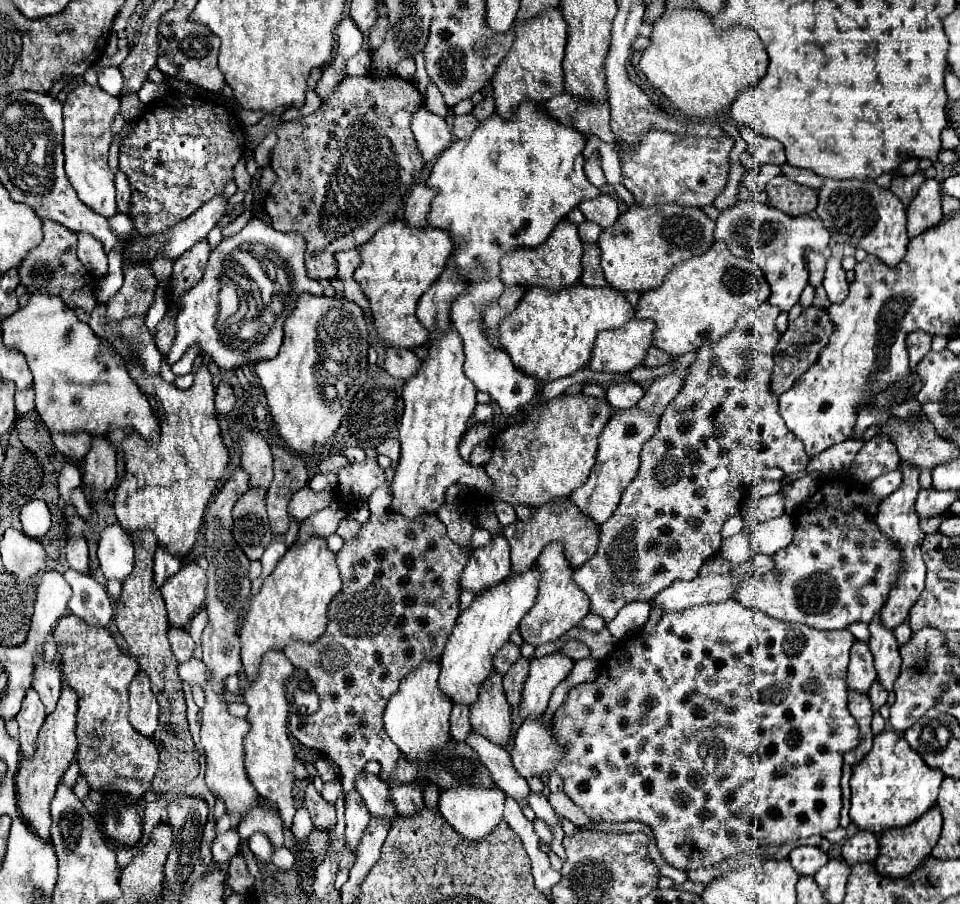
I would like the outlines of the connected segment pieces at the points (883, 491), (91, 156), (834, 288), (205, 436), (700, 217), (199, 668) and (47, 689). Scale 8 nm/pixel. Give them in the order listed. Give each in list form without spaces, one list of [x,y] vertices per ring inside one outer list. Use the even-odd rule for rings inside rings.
[[[896,469],[896,471],[884,473],[884,475],[878,477],[876,481],[872,481],[872,483],[868,485],[868,491],[870,491],[872,495],[884,499],[884,497],[888,497],[890,493],[894,493],[894,491],[900,487],[900,483],[902,483],[902,473],[900,473],[900,469]]]
[[[88,83],[72,89],[64,101],[64,155],[66,175],[82,203],[104,217],[116,215],[114,173],[108,169],[108,149],[112,143],[110,125],[120,111],[120,99]]]
[[[828,255],[824,289],[832,303],[842,303],[844,297],[848,295],[848,281],[846,271],[842,269],[842,255]]]
[[[128,365],[128,371],[142,391],[152,395],[158,403],[162,439],[160,445],[150,445],[138,433],[124,433],[122,429],[108,433],[108,441],[120,447],[126,459],[126,475],[116,489],[114,511],[126,533],[152,529],[162,549],[184,557],[196,543],[208,503],[230,461],[216,419],[212,375],[208,367],[202,365],[196,373],[194,387],[180,391],[162,377],[146,375],[140,365]]]
[[[632,205],[626,213],[618,217],[618,221],[612,227],[602,231],[598,247],[602,249],[604,277],[612,287],[622,293],[644,293],[658,289],[674,265],[694,255],[702,255],[712,243],[714,221],[700,207]]]
[[[190,659],[180,663],[180,679],[190,687],[204,687],[204,681],[208,681],[208,671],[204,669],[202,661]]]
[[[40,659],[36,663],[32,689],[38,691],[44,707],[46,707],[46,715],[56,709],[56,701],[60,697],[60,685],[62,685],[62,677],[60,677],[58,661],[46,663],[46,659]]]

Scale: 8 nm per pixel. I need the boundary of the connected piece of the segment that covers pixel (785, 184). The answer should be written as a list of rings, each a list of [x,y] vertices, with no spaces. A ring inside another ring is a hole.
[[[784,175],[774,177],[768,183],[766,193],[768,193],[768,203],[774,209],[782,209],[782,213],[788,213],[790,217],[810,215],[818,205],[818,193],[814,189],[794,183]]]

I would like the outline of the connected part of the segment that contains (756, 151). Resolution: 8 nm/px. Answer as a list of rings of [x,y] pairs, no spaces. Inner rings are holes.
[[[740,127],[740,135],[746,141],[746,151],[756,159],[758,165],[766,165],[766,163],[784,165],[786,163],[784,147],[780,145],[780,141],[762,137],[750,127]]]

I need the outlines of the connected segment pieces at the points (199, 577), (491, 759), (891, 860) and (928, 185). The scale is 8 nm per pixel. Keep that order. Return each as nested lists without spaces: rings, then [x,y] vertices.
[[[188,563],[162,585],[162,597],[172,627],[186,627],[186,623],[200,611],[206,599],[206,573],[200,565]]]
[[[470,733],[466,743],[480,755],[482,763],[488,767],[488,771],[492,773],[492,779],[498,783],[498,787],[508,797],[512,797],[516,803],[526,805],[526,799],[530,795],[530,787],[528,787],[526,779],[516,773],[508,751],[500,745],[494,745],[494,743],[486,741],[478,733]]]
[[[932,807],[928,813],[924,813],[918,821],[914,821],[908,827],[888,829],[880,837],[880,853],[878,853],[878,859],[874,861],[876,869],[880,869],[880,873],[884,873],[886,877],[892,877],[892,879],[908,877],[908,873],[914,873],[930,857],[930,853],[940,837],[940,829],[942,829],[942,817],[940,817],[938,807]]]
[[[926,179],[908,207],[908,237],[918,237],[934,225],[940,225],[942,219],[944,215],[940,205],[940,183],[936,179]]]

